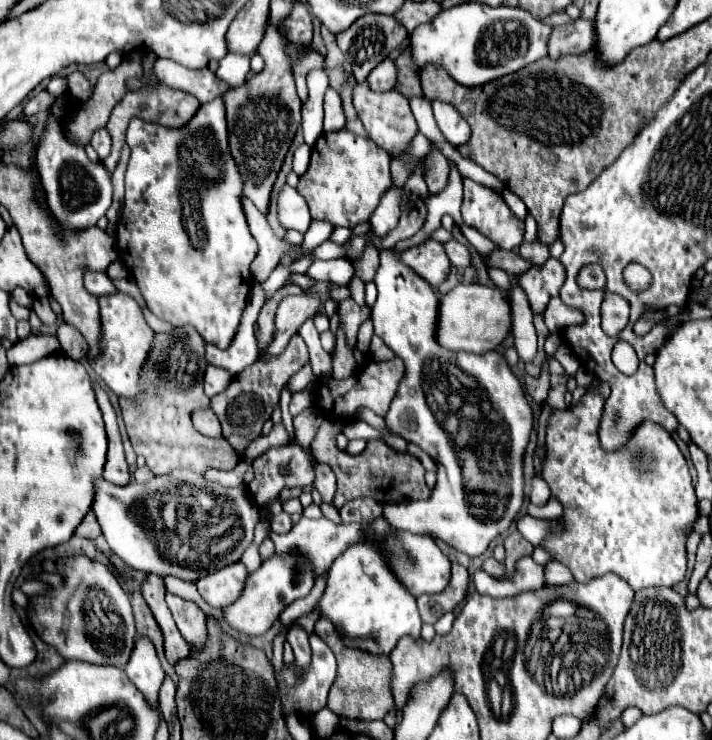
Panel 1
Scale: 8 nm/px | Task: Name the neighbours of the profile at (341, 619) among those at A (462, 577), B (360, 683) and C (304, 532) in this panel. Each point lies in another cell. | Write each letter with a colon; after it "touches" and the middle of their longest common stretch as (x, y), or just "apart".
A: touches (418, 611)
B: touches (346, 644)
C: touches (347, 547)

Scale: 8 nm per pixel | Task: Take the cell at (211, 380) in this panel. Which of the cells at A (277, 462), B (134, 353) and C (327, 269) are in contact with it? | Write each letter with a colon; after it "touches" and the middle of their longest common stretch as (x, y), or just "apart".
A: apart
B: apart
C: apart

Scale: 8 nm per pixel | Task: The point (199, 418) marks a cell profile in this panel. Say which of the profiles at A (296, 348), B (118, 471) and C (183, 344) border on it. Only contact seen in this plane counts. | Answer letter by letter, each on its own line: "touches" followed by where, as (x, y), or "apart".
A: touches (217, 420)
B: apart
C: touches (197, 429)

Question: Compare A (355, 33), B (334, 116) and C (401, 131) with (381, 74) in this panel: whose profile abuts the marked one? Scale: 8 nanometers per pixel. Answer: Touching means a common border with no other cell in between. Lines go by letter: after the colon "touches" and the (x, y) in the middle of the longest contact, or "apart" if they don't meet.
A: touches (375, 67)
B: apart
C: touches (376, 90)

